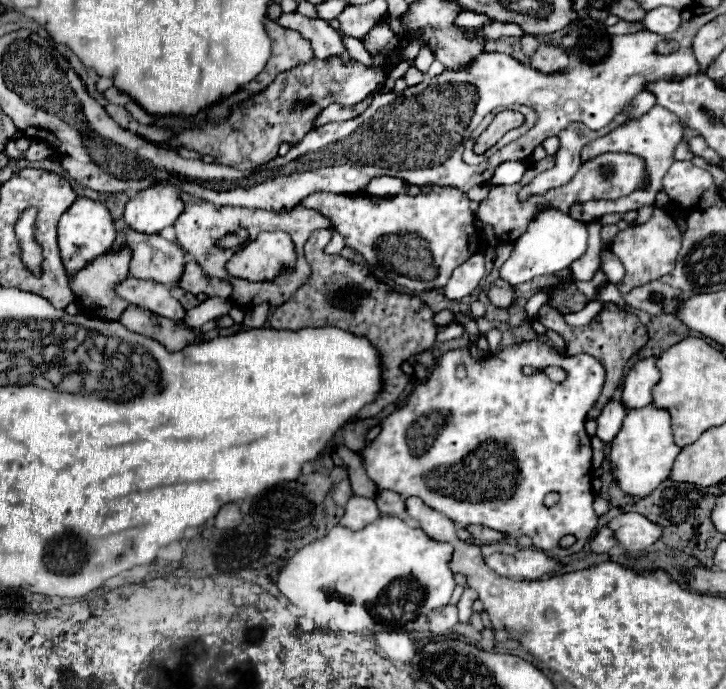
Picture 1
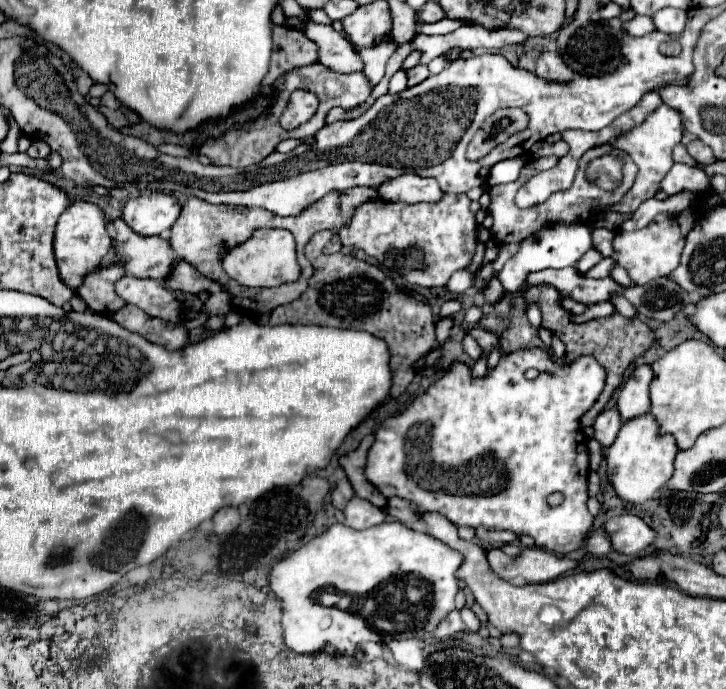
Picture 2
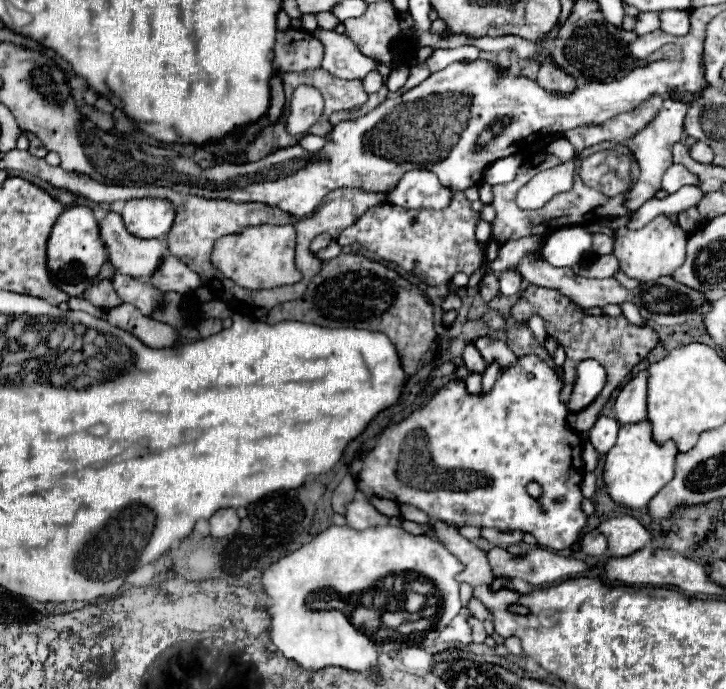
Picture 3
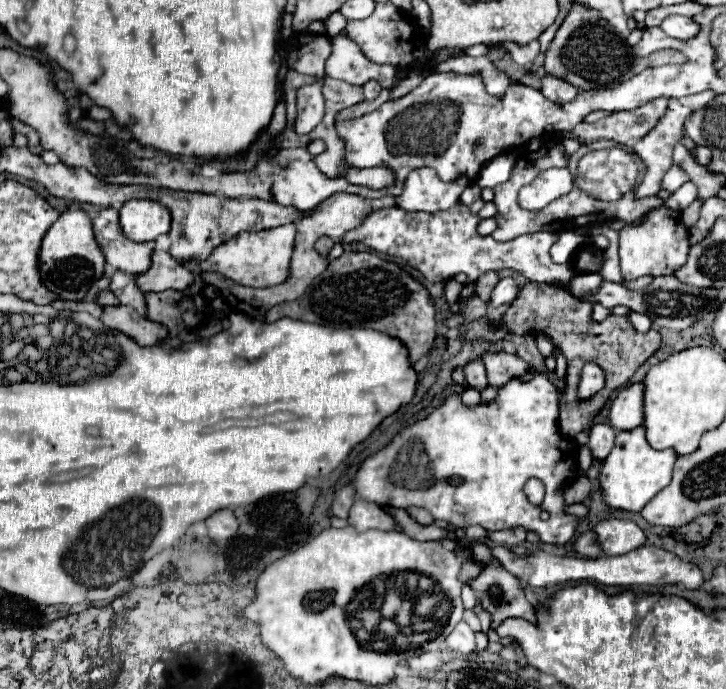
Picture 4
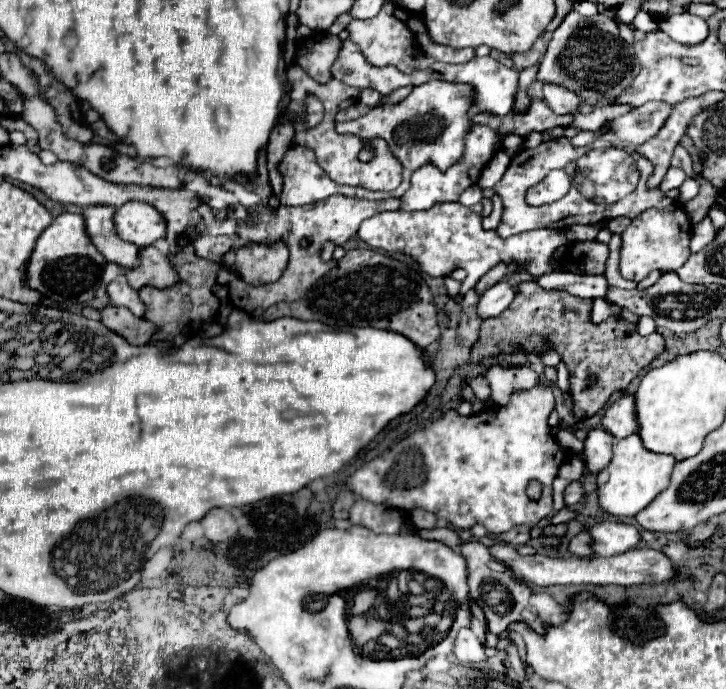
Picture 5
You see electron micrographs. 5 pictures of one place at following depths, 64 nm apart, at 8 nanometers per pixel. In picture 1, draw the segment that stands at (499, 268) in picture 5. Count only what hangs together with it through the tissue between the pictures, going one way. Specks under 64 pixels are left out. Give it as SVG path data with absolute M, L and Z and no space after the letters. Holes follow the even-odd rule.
M496 280L488 290L488 300L498 308L506 308L512 302L512 286L502 280Z

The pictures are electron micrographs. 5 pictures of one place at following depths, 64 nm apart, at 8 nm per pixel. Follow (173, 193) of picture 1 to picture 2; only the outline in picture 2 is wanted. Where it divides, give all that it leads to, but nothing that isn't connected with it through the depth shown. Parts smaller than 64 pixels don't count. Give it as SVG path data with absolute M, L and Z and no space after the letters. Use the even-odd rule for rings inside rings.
M164 192L142 194L122 208L122 220L140 236L158 236L170 230L180 214L178 200Z

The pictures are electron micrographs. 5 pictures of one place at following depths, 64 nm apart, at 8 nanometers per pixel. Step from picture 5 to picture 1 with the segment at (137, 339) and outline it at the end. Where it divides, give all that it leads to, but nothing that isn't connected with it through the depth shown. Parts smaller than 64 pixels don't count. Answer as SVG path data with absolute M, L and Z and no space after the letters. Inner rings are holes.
M132 304L122 312L118 322L132 332L138 332L142 336L148 336L148 338L160 342L170 352L182 350L186 344L192 344L194 338L198 336L198 330L192 330L182 322L172 322L168 318L156 316L148 310L144 310L140 306L132 306Z

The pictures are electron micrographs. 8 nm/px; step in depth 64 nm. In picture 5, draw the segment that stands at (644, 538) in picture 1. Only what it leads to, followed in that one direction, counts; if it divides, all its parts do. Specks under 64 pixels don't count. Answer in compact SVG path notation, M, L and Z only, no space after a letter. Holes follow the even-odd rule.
M600 522L592 526L590 530L592 536L592 550L594 556L606 558L606 556L616 556L632 550L640 542L640 534L634 526L630 524L618 524L618 522Z

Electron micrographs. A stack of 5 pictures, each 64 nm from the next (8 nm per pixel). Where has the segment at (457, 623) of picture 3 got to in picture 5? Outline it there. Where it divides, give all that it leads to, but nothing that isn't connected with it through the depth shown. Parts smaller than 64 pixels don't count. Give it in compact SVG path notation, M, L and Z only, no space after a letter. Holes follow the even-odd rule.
M462 628L458 632L458 640L454 644L454 656L464 666L474 666L474 664L480 664L488 658L484 654L484 648L482 648L480 640L474 636L472 630L466 630L466 628Z

